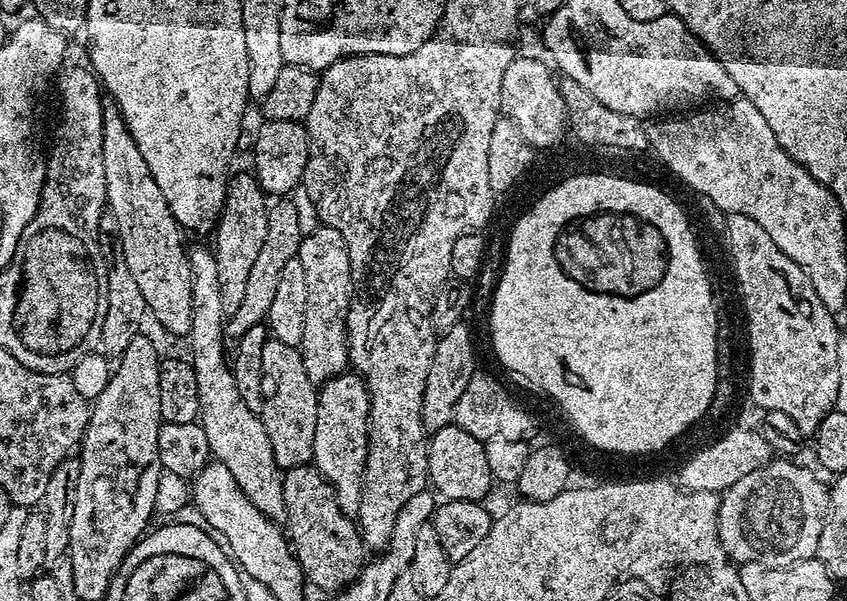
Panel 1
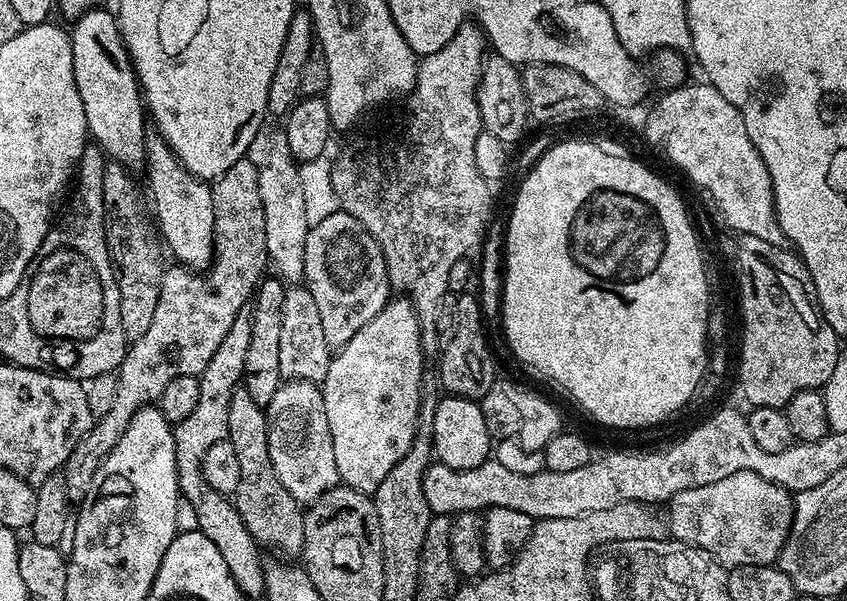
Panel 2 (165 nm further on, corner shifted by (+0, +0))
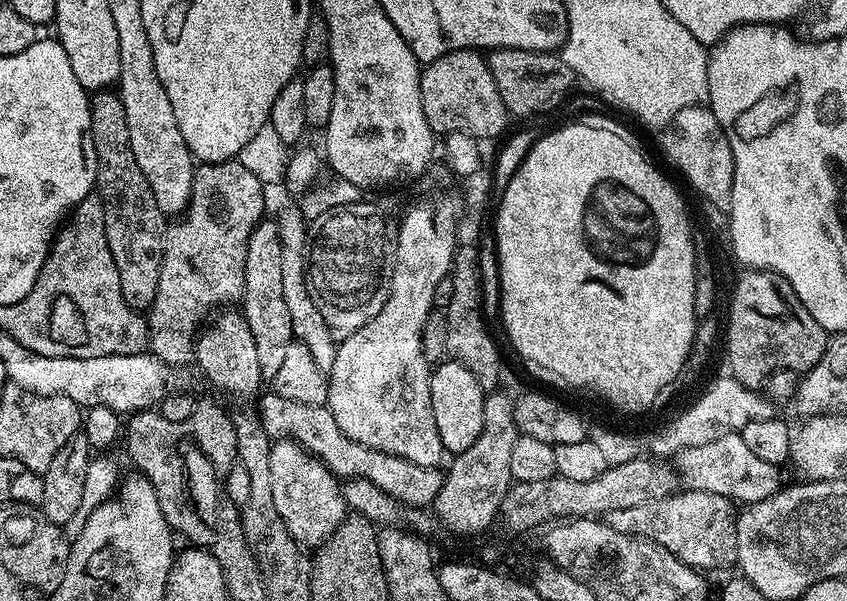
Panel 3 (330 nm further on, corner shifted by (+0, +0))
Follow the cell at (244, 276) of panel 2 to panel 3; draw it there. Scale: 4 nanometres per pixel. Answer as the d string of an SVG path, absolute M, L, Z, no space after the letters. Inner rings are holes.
M239 159L223 160L217 164L200 162L195 165L190 202L182 219L176 222L181 222L181 224L176 224L173 228L171 225L164 233L164 253L162 254L162 270L158 278L158 294L151 308L146 312L151 355L173 366L191 365L196 351L198 333L205 321L217 310L235 305L232 303L235 300L237 303L243 297L246 250L250 242L250 234L266 216L264 190L266 190L266 184L256 178Z

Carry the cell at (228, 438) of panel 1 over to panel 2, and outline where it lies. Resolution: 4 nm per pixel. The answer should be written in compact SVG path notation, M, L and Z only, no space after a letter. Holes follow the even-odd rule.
M149 134L145 138L144 155L148 172L146 192L152 195L151 211L167 251L169 248L173 258L188 268L207 269L214 254L214 200L211 187L190 174L190 170L182 166L174 150L170 150L170 146L158 134Z

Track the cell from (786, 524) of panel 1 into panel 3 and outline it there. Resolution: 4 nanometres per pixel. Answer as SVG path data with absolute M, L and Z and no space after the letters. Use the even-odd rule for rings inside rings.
M685 489L627 510L610 511L606 523L627 536L650 539L675 554L684 564L705 570L732 566L736 561L738 516L734 508L733 501L724 495Z

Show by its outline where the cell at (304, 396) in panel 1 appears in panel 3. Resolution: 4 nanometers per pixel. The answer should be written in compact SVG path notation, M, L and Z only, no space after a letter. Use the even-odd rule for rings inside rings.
M280 438L273 443L270 450L270 487L274 489L274 506L278 506L282 522L286 522L286 530L290 530L290 534L302 546L323 544L344 521L346 505L341 481L321 460L293 439Z

